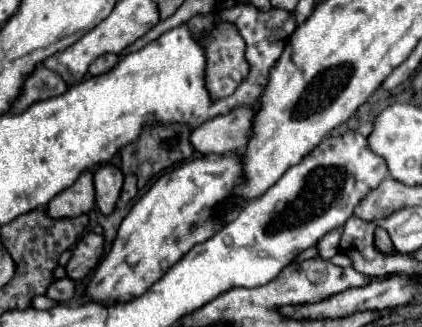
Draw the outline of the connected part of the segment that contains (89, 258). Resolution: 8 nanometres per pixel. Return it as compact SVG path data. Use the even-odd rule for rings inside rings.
M94 232L84 234L78 240L76 248L72 250L72 258L66 264L66 276L72 280L82 280L98 264L102 252L104 252L104 236Z

